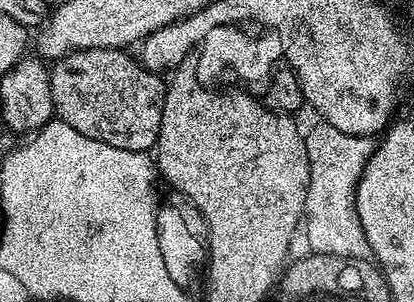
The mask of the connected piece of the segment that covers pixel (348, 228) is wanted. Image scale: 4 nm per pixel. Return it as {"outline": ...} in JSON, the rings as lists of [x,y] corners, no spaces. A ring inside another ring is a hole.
{"outline":[[[317,123],[305,134],[306,154],[310,164],[310,182],[306,192],[306,207],[304,210],[304,229],[307,229],[306,241],[309,248],[315,253],[327,253],[328,255],[344,255],[345,257],[371,256],[370,244],[364,233],[364,227],[358,218],[357,207],[354,205],[354,196],[358,193],[358,180],[362,178],[366,164],[375,151],[376,141],[374,137],[357,137],[340,131],[337,127],[325,123]]]}

